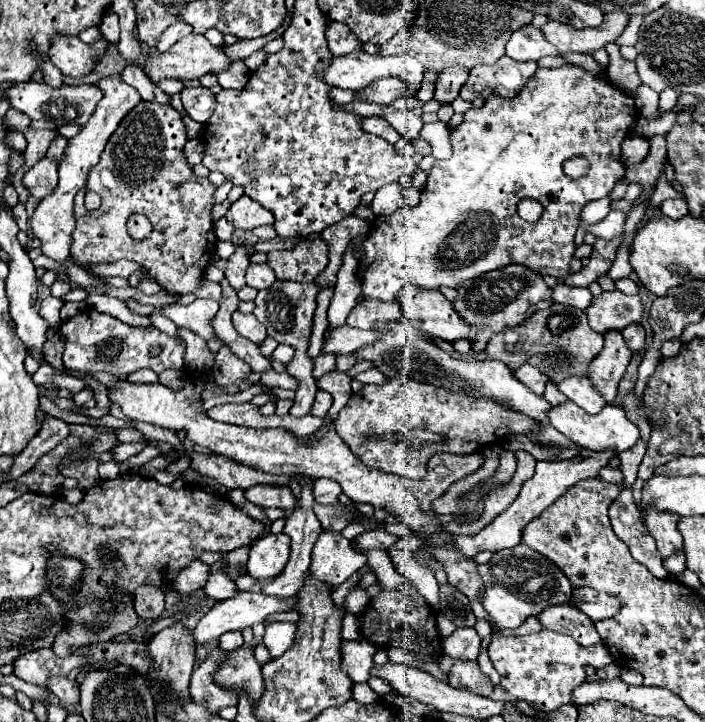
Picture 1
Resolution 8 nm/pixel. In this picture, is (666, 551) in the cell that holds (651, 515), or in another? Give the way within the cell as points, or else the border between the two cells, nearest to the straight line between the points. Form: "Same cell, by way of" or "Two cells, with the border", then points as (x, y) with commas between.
Same cell, by way of (661, 533)

